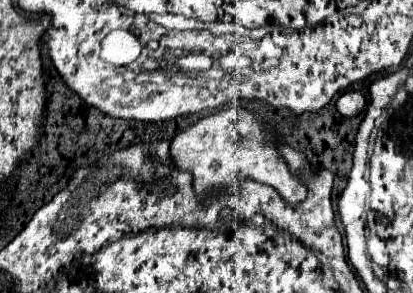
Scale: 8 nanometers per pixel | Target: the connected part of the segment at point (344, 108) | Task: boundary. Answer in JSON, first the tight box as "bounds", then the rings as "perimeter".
{"bounds":[335,91,365,117],"perimeter":[[[347,91],[343,93],[337,101],[335,101],[335,107],[339,111],[341,117],[355,117],[361,113],[361,109],[365,107],[365,97],[357,91]]]}

